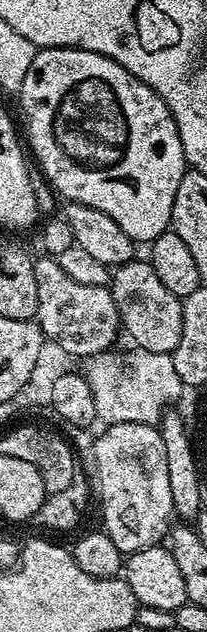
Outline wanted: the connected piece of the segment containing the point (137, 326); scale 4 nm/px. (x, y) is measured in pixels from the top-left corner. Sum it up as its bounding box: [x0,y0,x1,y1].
[110,258,184,354]

